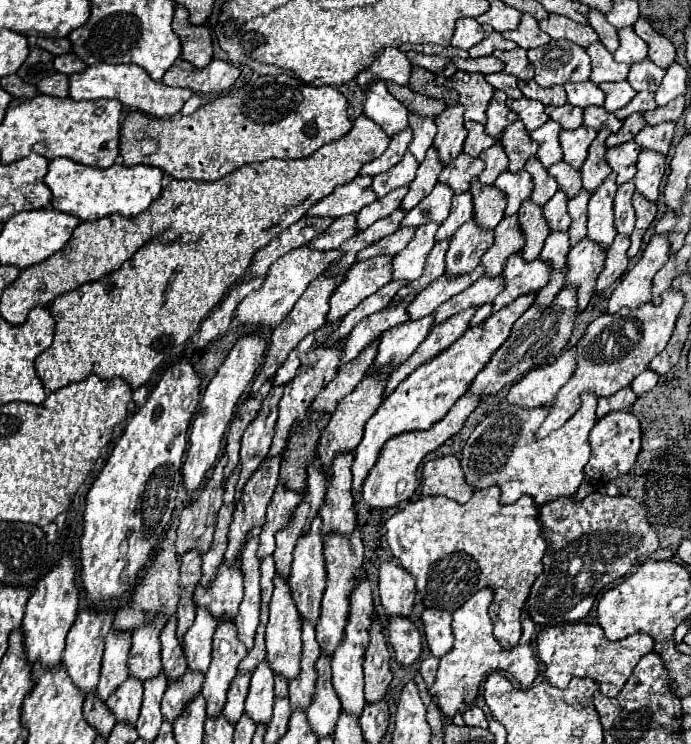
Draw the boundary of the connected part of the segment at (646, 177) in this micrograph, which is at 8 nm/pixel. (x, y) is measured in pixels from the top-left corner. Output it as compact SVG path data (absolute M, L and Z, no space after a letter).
M643 150L639 154L637 174L635 174L633 182L635 182L637 190L651 202L657 202L663 172L665 172L665 156L663 154L659 154L655 150Z

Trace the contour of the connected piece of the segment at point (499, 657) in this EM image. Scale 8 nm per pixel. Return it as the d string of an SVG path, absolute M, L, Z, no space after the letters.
M479 590L477 594L473 594L473 598L469 598L455 614L453 614L453 636L455 636L455 644L453 648L439 660L439 670L437 670L437 678L435 682L429 686L429 694L437 698L437 706L443 714L443 720L451 722L451 718L457 712L465 712L467 708L471 708L475 704L477 692L479 692L479 684L485 678L485 672L507 672L511 674L515 680L521 682L521 686L531 686L533 680L537 678L537 658L533 654L531 648L531 638L535 632L535 624L531 622L531 618L527 616L523 620L523 636L519 640L519 646L513 650L503 650L499 646L499 642L493 636L493 622L489 620L487 608L489 602L493 600L493 590Z

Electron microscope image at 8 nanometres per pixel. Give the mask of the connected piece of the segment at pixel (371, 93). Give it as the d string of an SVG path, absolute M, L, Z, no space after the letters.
M371 82L365 90L365 102L363 106L369 106L367 108L367 116L379 124L387 136L393 136L395 132L403 130L409 122L407 122L407 108L397 100L393 98L389 92L387 92L387 86L385 82Z

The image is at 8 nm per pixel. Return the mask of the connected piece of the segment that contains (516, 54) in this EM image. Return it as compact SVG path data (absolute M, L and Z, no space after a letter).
M515 48L511 52L495 50L493 56L505 64L505 72L509 72L521 80L533 80L533 66L527 60L527 52L523 48Z

